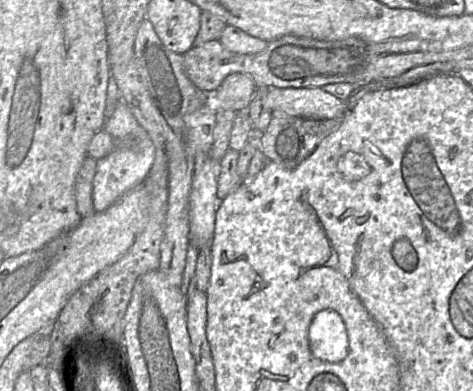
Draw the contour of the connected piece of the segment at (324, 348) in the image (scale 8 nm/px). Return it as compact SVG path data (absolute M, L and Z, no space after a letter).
M322 310L314 315L308 328L308 340L316 358L337 363L346 355L346 327L341 316L334 310Z

